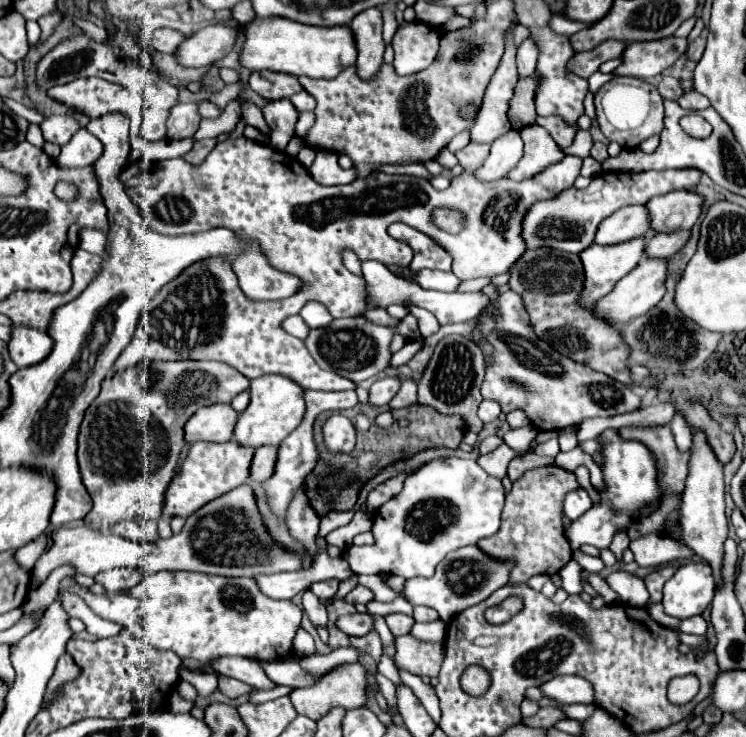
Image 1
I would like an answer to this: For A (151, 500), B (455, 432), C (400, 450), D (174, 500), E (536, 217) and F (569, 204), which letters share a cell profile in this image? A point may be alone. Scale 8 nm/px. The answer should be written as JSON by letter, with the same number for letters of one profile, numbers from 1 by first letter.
{"A":1,"B":2,"C":2,"D":3,"E":4,"F":4}

